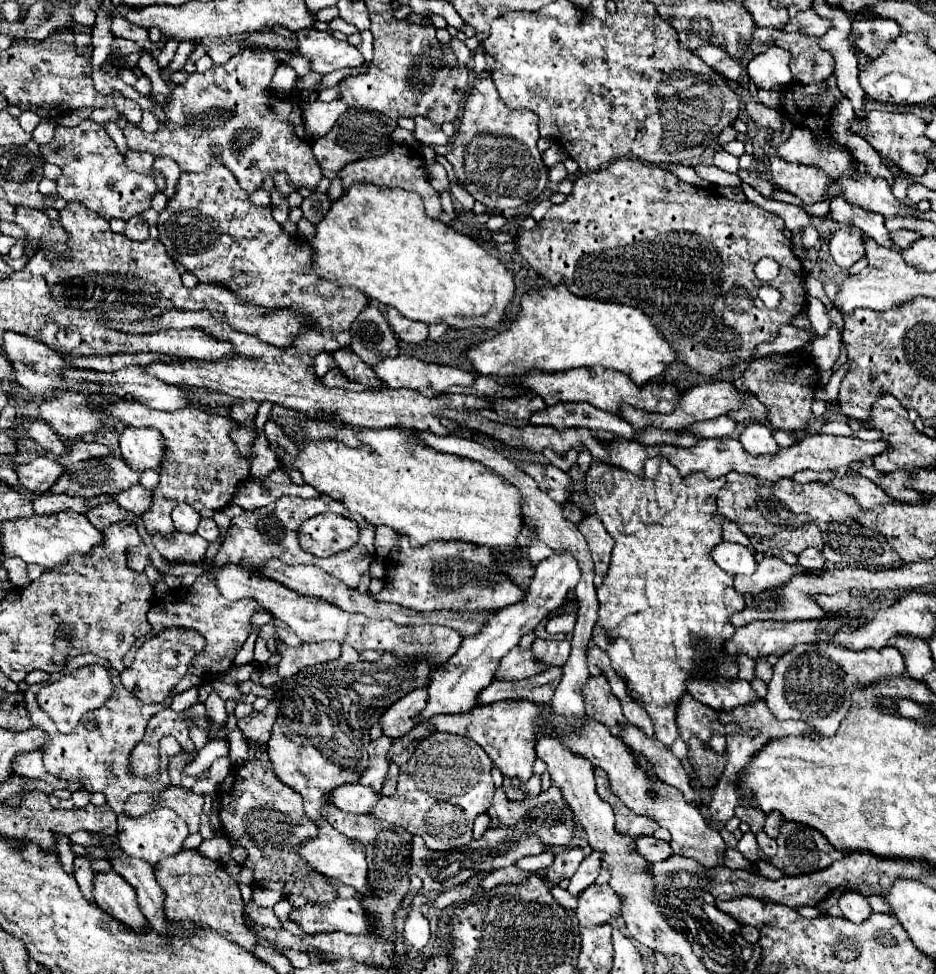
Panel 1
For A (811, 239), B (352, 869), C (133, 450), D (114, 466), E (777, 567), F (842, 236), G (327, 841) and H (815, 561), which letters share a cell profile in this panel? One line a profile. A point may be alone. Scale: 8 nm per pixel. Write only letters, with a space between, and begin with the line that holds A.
A
B G
C
D
E
F
H

